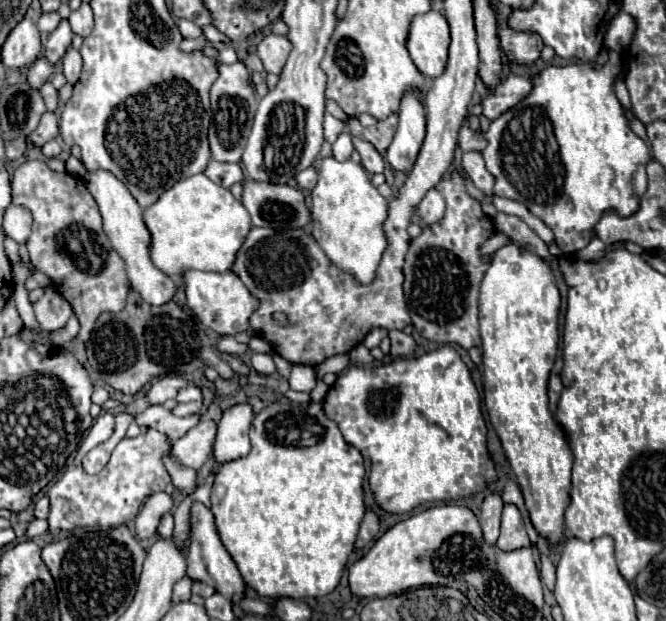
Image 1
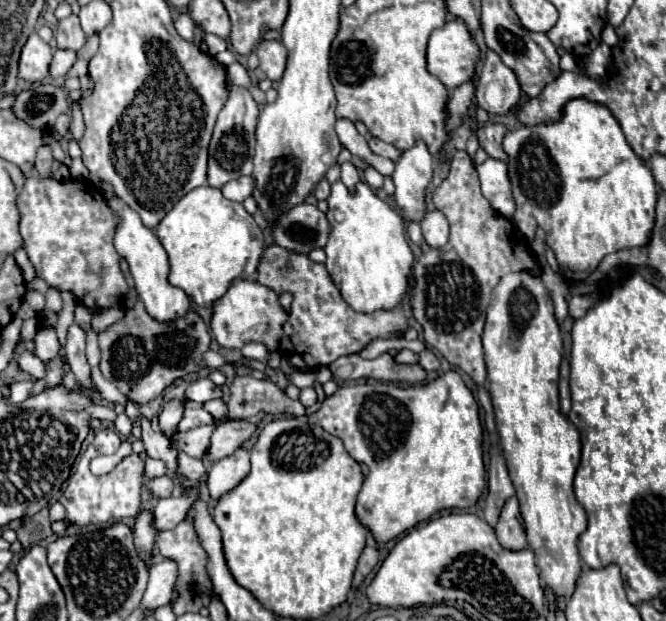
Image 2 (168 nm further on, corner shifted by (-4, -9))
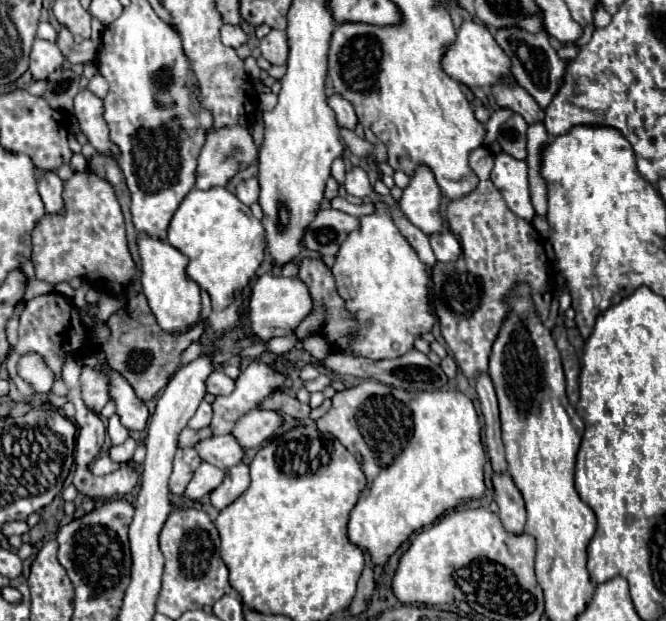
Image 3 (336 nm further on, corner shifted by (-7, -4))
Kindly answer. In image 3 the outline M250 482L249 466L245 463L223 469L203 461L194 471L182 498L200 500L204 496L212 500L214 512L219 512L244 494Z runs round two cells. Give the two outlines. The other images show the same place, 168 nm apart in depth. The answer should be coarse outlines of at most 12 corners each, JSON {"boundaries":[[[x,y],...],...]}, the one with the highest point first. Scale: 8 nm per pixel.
{"boundaries":[[[203,461],[182,498],[206,499],[220,486],[225,469]],[[247,464],[225,469],[224,480],[207,498],[223,510],[249,488]]]}

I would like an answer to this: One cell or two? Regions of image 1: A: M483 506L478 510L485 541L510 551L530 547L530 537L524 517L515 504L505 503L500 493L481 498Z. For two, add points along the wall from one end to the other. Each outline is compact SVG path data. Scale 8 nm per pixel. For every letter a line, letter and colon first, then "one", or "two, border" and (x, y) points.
A: two, border (505, 503), (499, 520), (499, 534), (495, 542), (496, 544)

